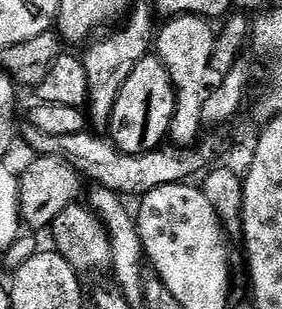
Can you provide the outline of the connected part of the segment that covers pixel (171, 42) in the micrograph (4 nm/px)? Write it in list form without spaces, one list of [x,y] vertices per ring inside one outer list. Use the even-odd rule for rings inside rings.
[[[175,16],[163,24],[166,25],[163,28],[161,25],[156,32],[156,55],[168,70],[176,94],[176,110],[169,139],[175,145],[190,146],[199,139],[198,131],[204,128],[204,90],[208,78],[208,62],[212,62],[216,28],[205,16]]]

